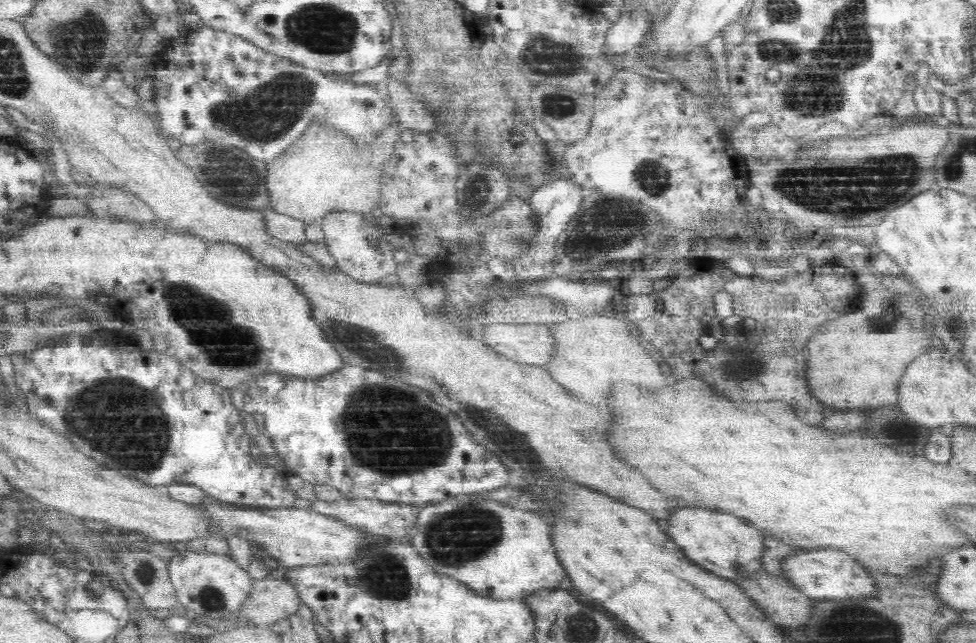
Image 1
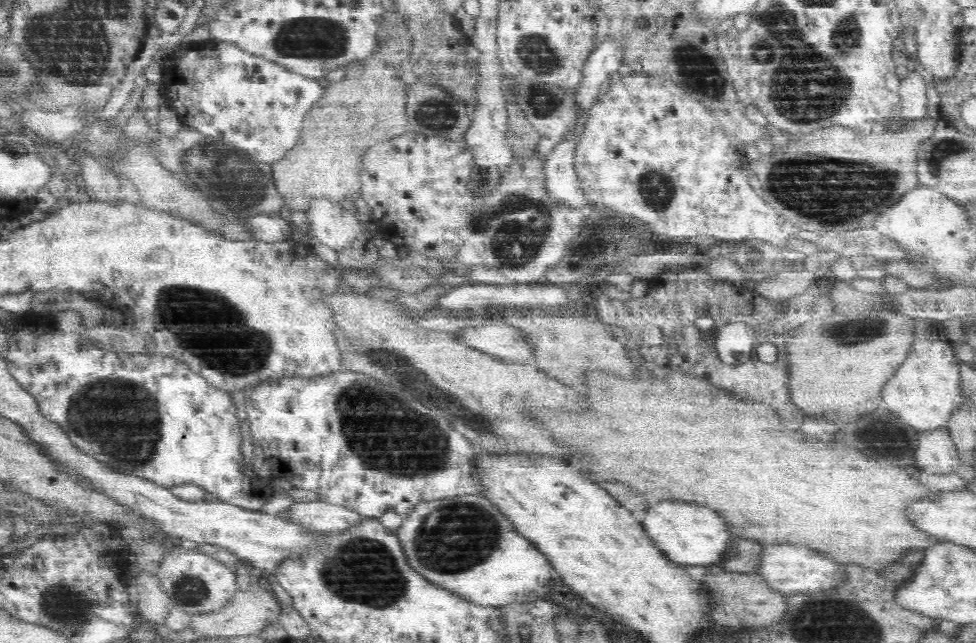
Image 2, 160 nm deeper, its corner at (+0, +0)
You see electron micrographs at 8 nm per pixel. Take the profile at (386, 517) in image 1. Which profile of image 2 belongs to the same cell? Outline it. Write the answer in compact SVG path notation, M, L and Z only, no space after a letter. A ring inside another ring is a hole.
M322 498L318 501L295 502L286 513L293 520L319 530L327 537L360 526L366 521L378 521L380 517L366 516L343 504L334 504Z

